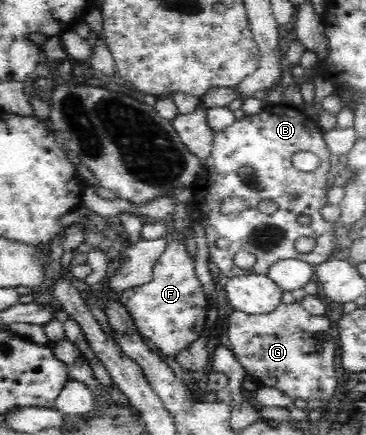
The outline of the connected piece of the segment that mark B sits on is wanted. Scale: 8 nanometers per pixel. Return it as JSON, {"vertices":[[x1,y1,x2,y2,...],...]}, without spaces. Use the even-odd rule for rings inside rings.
{"vertices":[[265,102,262,111,257,114,245,115,240,120,235,120,229,127,221,129,214,133,213,147,211,155,204,161,201,174,193,185,190,186,190,198,196,208,199,209,200,216,207,216,207,225,204,227,206,233,206,242,210,251,210,259,217,265,220,272,228,278,245,276,251,274,266,274,270,267,283,259,299,259,310,264,320,264,329,260,329,257,339,249,337,247,337,235,335,235,335,225,327,225,327,221,322,217,322,208,328,205,327,191,331,185,327,185,329,181,330,152,324,140,324,132,318,127,317,122,311,120,301,109,289,107,283,103,271,104],[311,152,317,155,321,161,321,165,314,171,299,171,293,166,291,157,295,153],[244,166,251,166,255,173,252,177,241,177,238,170],[224,197,241,197,249,204,249,209,241,211,241,213,232,213,223,215,221,213,221,201],[269,199,275,201,281,209,277,209,275,213,269,217,271,221,265,223,265,213,261,213,258,207,259,201],[309,216,311,224,307,226,299,225,299,217],[219,237,226,237,230,240,230,246,227,249,218,248,215,241],[299,237,313,237,316,245,309,253,300,253,295,248,295,241],[239,251,253,253,256,262,247,271,235,267,233,257]]}

